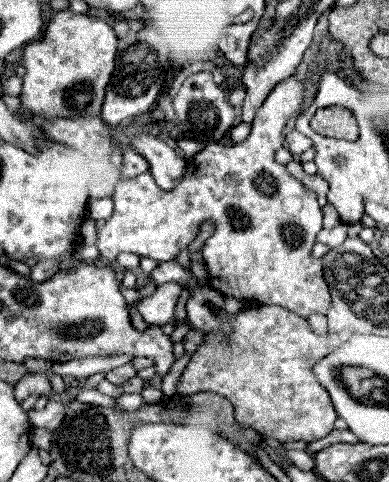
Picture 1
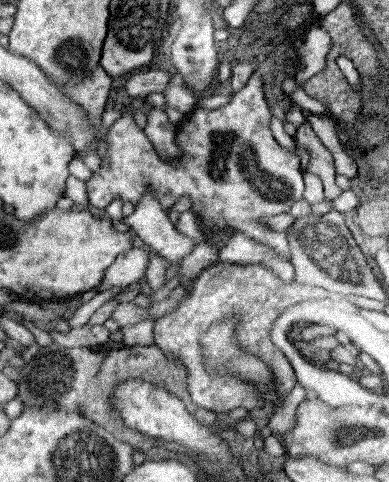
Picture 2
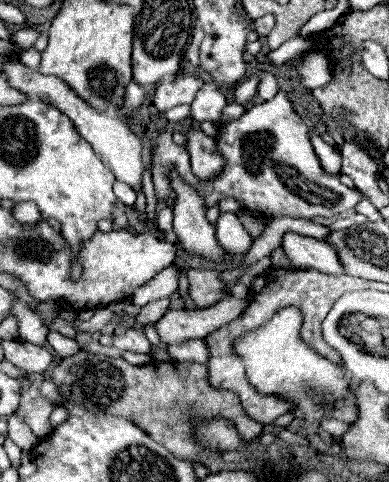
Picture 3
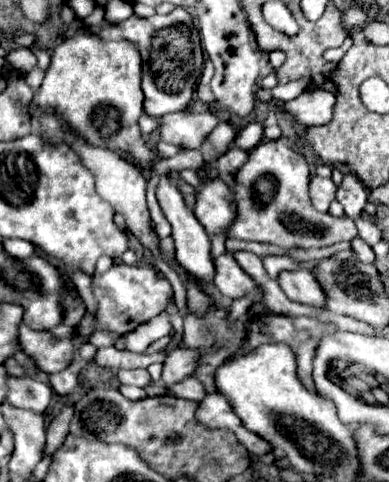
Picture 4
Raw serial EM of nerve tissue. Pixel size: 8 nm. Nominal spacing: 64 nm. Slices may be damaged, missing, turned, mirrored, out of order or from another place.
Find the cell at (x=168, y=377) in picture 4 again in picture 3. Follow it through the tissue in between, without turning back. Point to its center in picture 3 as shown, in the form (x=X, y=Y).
(x=179, y=325)

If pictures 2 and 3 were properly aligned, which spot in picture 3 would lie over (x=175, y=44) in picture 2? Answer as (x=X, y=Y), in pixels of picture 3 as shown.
(x=199, y=53)

